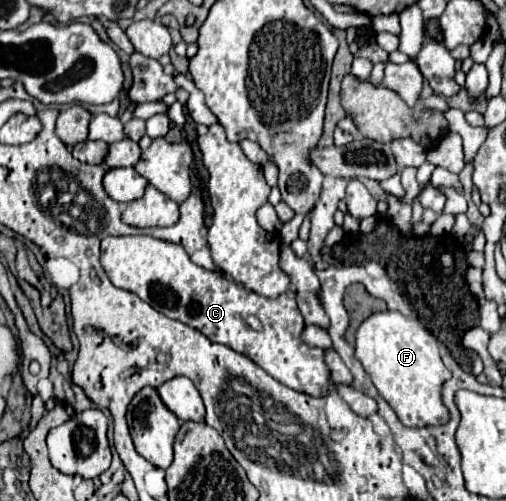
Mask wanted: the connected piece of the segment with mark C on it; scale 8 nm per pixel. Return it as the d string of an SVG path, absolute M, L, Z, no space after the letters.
M148 235L104 237L102 267L112 285L138 295L166 317L198 329L210 341L228 345L250 357L286 387L310 397L328 395L328 387L332 385L330 367L324 361L324 349L310 347L302 341L304 319L298 311L294 291L286 291L276 299L262 297L220 273L194 265L182 245Z

